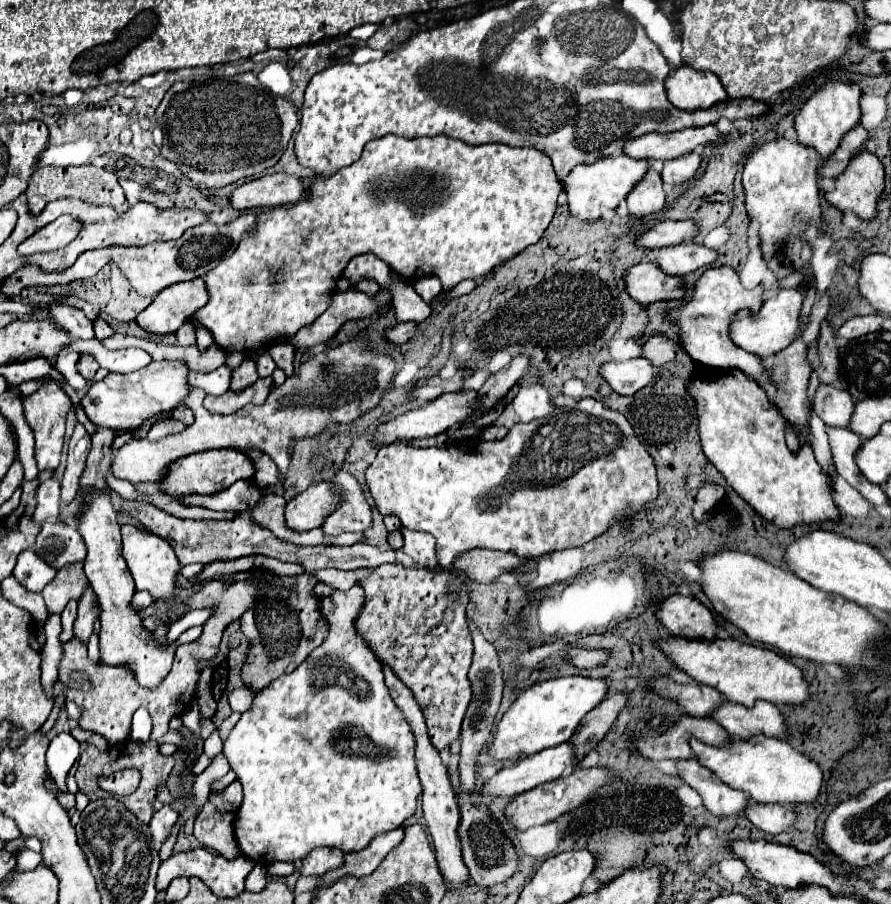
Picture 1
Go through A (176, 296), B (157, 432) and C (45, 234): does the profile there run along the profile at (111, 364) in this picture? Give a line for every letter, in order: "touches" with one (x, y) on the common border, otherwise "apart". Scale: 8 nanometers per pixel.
A: apart
B: apart
C: apart

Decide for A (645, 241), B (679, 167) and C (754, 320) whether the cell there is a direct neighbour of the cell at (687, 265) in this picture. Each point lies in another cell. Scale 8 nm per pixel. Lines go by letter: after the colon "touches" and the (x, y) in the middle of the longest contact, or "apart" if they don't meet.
A: touches (668, 246)
B: apart
C: apart

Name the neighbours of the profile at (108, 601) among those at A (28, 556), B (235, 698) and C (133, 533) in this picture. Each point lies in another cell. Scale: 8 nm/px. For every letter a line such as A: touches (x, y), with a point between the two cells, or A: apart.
A: apart
B: apart
C: touches (125, 559)

